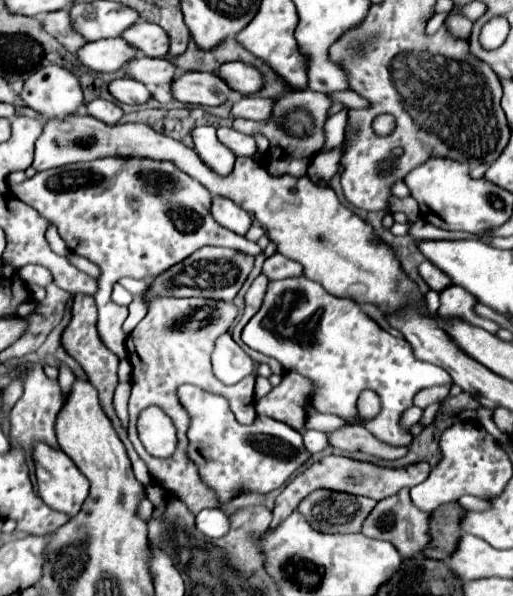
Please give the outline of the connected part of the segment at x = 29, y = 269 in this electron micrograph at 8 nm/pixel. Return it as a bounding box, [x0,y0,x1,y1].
[18,265,53,287]

